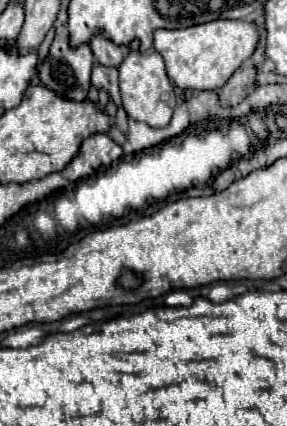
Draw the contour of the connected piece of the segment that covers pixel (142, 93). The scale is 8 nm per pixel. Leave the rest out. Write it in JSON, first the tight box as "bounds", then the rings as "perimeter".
{"bounds":[118,42,176,128],"perimeter":[[[138,42],[130,44],[130,52],[124,58],[122,66],[118,68],[120,72],[120,94],[122,94],[122,104],[128,114],[128,118],[146,122],[152,128],[164,128],[168,126],[174,106],[176,106],[176,96],[174,96],[174,86],[166,74],[164,60],[158,52],[152,54],[140,54],[138,52]]]}

